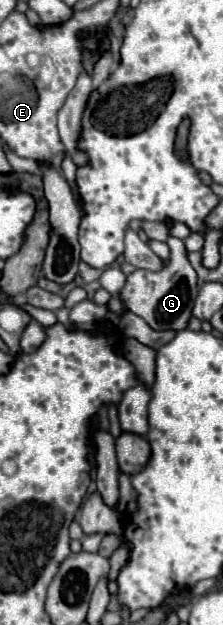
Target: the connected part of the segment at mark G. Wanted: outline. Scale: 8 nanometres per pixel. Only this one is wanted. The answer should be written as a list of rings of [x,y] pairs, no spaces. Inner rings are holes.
[[[168,238],[166,244],[170,246],[170,260],[168,264],[160,270],[160,272],[148,272],[148,270],[134,270],[124,288],[120,290],[120,302],[124,306],[126,312],[132,312],[136,316],[140,316],[142,320],[146,320],[146,324],[150,324],[150,328],[154,330],[186,330],[186,324],[192,318],[192,306],[198,294],[196,288],[196,272],[188,262],[188,252],[184,248],[184,242],[178,238]]]

